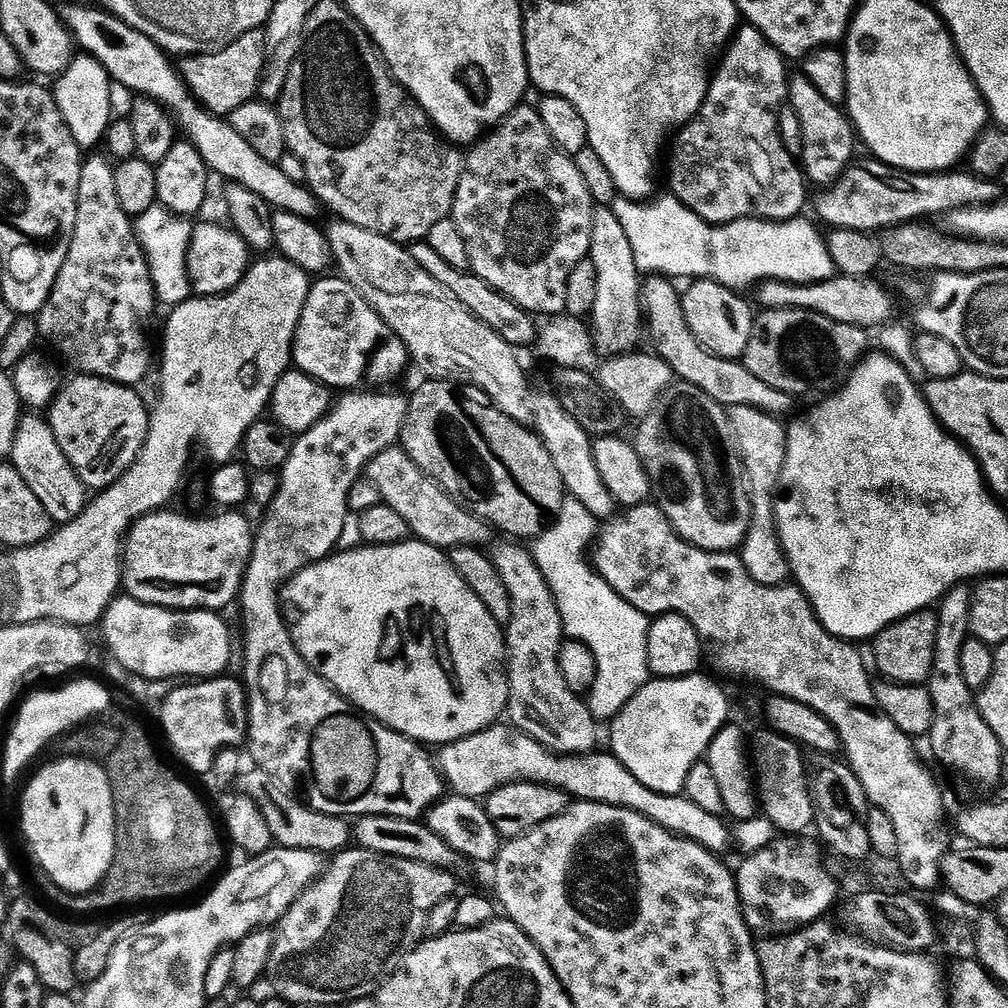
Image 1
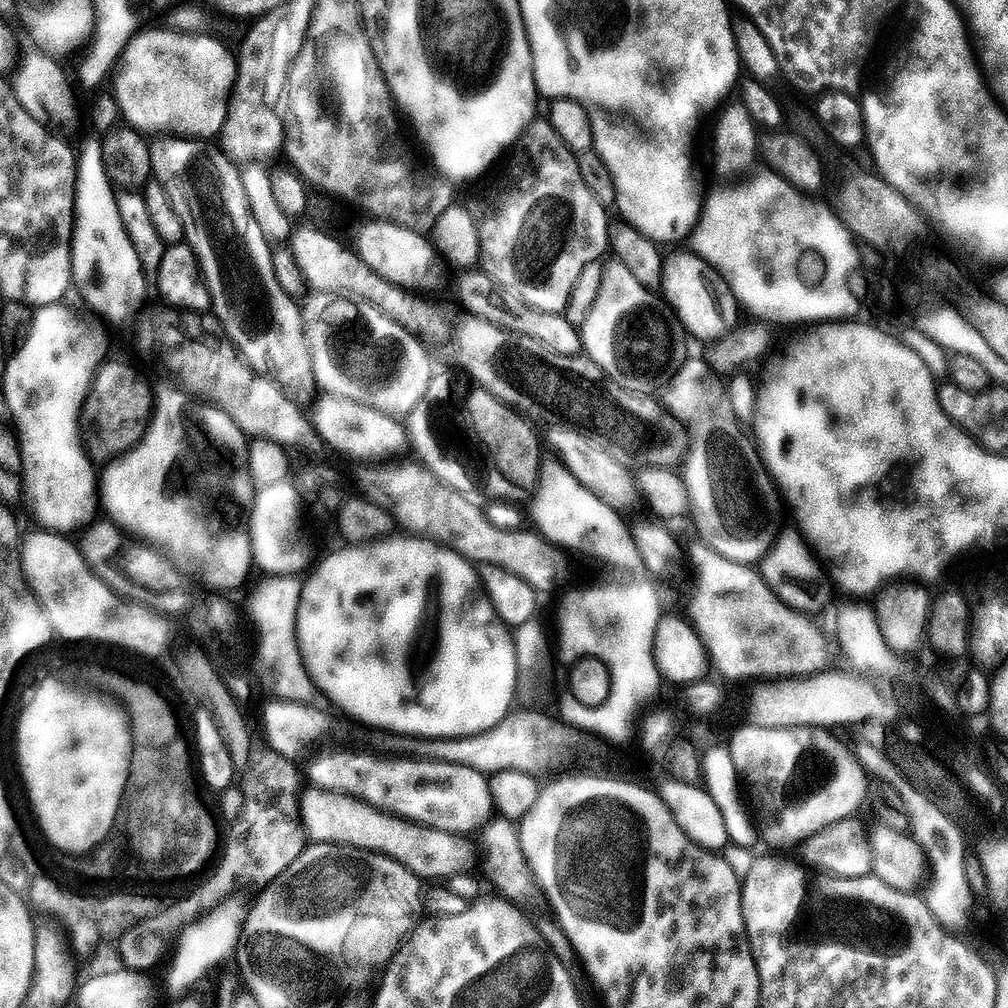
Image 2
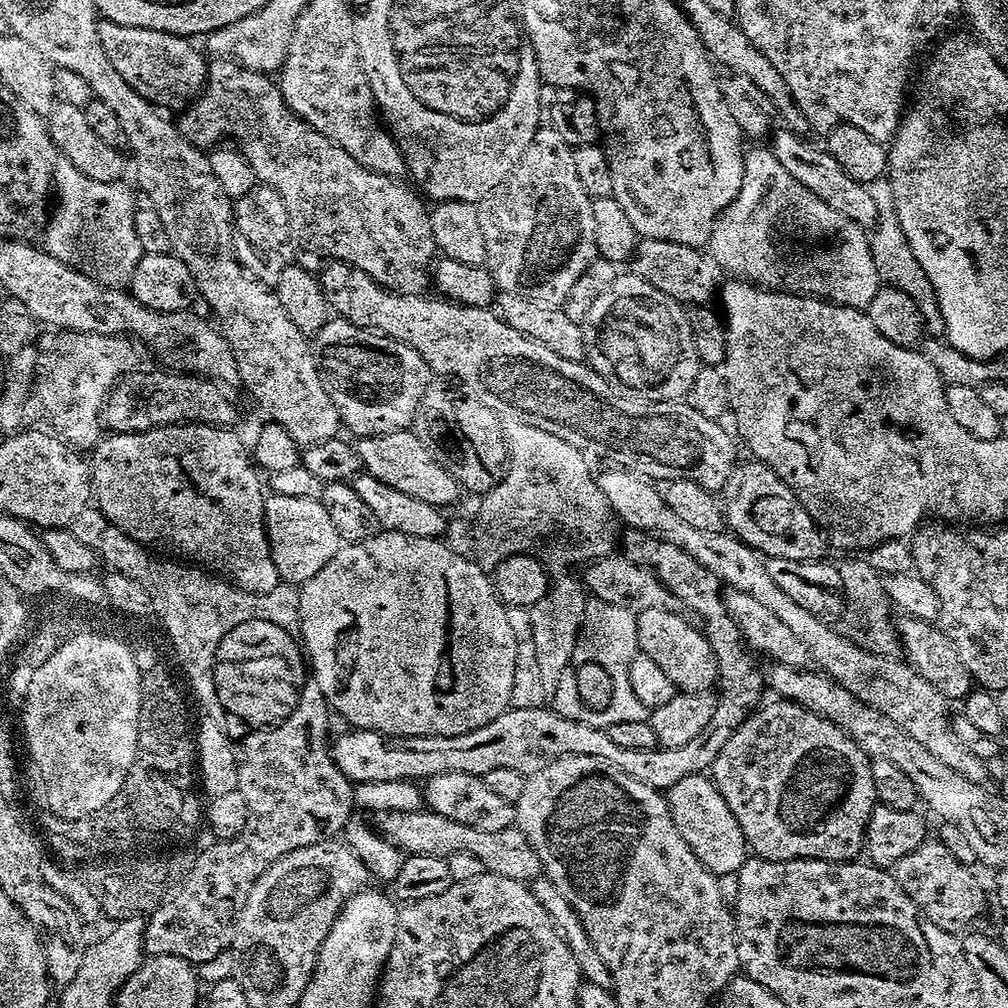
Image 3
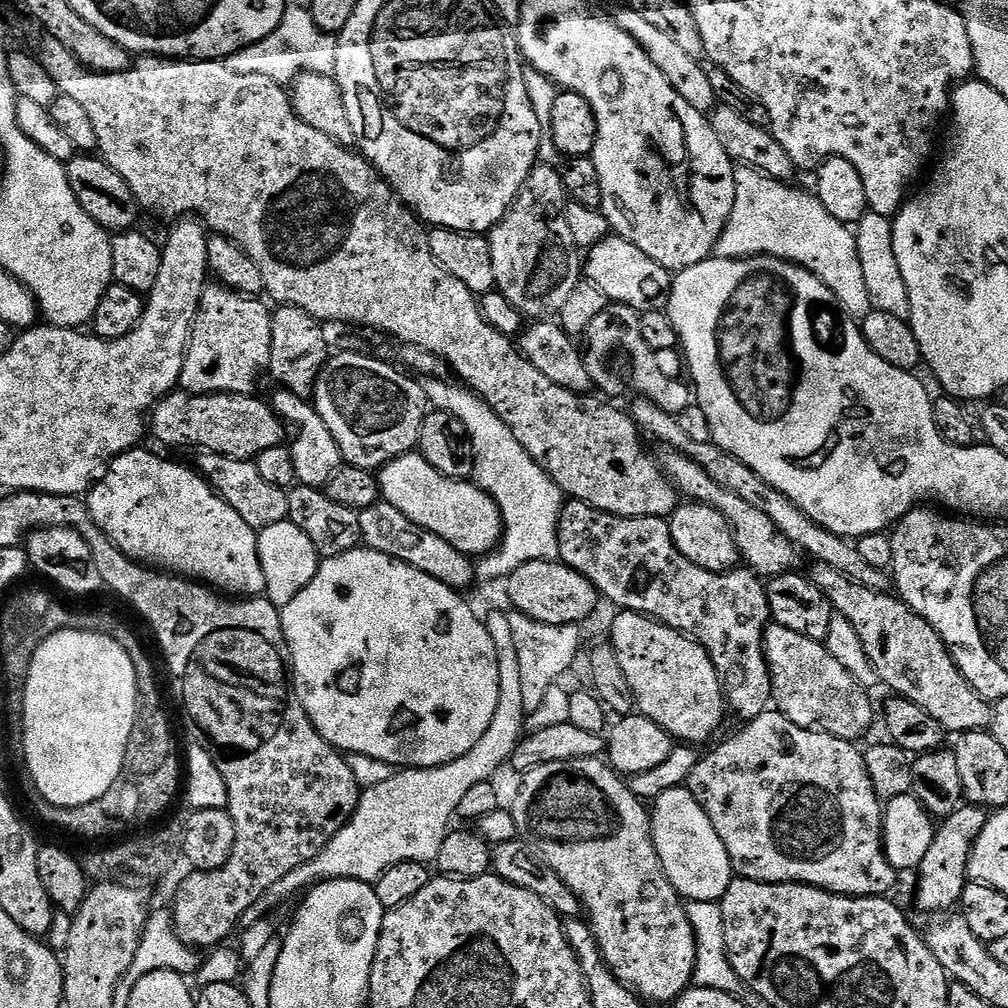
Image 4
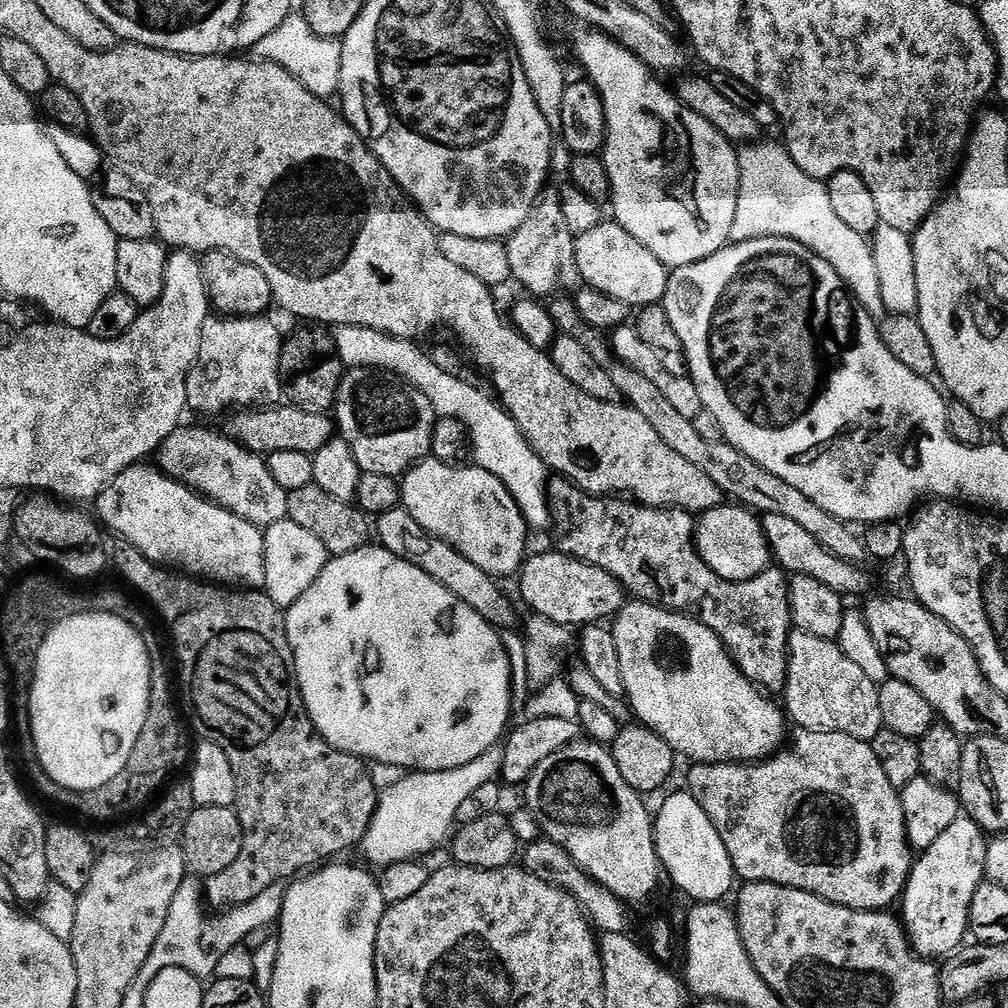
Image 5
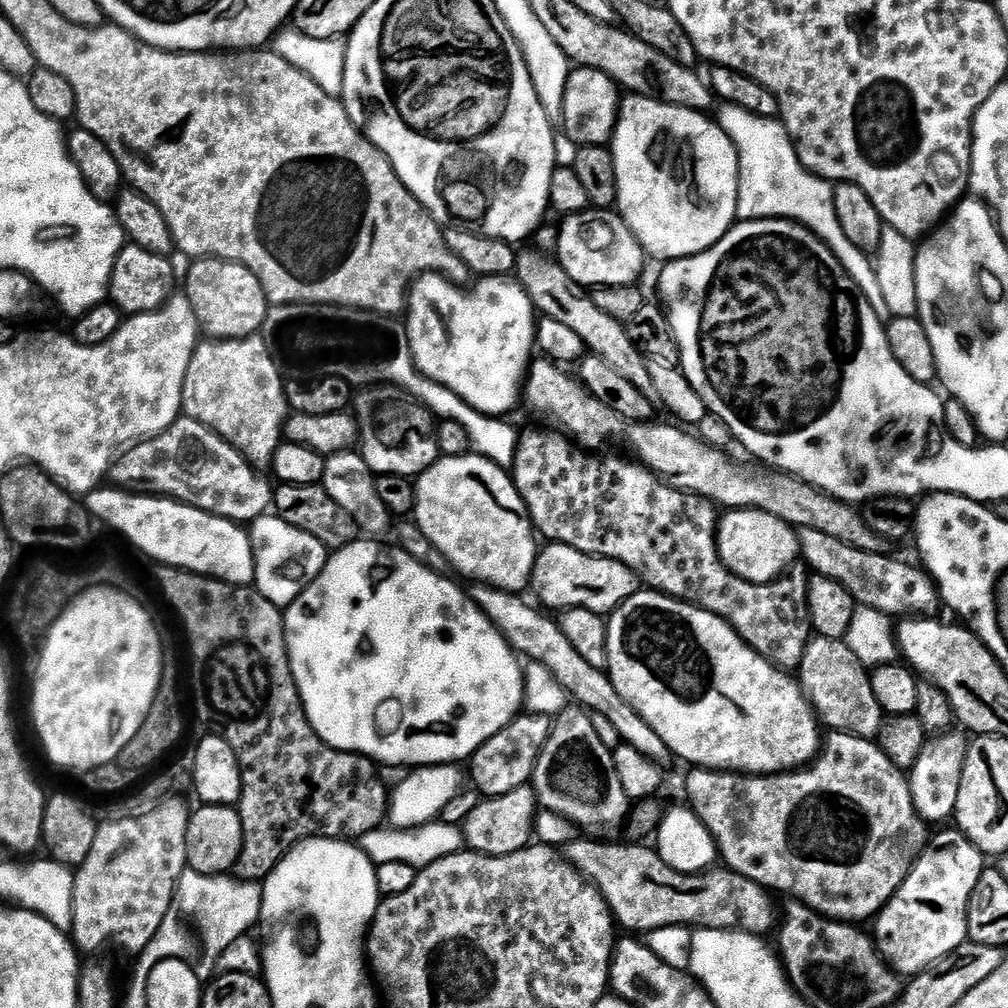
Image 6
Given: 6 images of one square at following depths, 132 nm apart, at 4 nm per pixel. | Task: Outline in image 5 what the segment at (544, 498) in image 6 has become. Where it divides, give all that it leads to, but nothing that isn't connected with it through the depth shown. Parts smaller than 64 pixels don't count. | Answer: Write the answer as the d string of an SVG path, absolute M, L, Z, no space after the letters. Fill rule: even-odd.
M563 478L549 479L546 493L549 517L558 514L558 520L564 524L562 528L570 532L564 540L564 551L570 550L570 556L599 568L618 560L618 570L626 570L620 574L620 585L631 595L633 592L637 601L701 620L707 628L714 630L714 634L718 634L724 649L732 655L745 678L769 693L776 692L772 694L783 693L788 687L788 640L794 625L788 589L790 576L783 568L771 566L750 581L726 581L714 573L700 556L696 548L696 524L691 512L683 512L680 508L645 508L643 504L624 498L597 498ZM606 514L614 514L614 524L622 526L606 526Z

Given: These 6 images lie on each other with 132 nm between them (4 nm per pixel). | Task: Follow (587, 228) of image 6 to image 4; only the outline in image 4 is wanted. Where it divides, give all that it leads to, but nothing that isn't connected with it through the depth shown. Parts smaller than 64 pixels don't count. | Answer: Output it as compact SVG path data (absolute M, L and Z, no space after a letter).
M605 235L587 253L588 268L586 264L586 280L598 290L602 290L602 294L606 294L606 298L613 305L624 304L637 314L645 312L662 312L667 309L668 299L672 293L673 273L667 268L663 268L658 262L654 262L654 258L650 258L645 252L634 243L627 235L612 236Z

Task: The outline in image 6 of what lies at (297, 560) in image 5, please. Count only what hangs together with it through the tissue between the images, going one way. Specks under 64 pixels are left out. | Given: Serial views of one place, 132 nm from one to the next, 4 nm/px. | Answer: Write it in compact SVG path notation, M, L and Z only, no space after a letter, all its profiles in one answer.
M265 514L251 521L248 533L255 556L254 586L279 608L287 608L312 584L314 578L325 568L330 555L329 549L318 538L282 522L275 514Z

